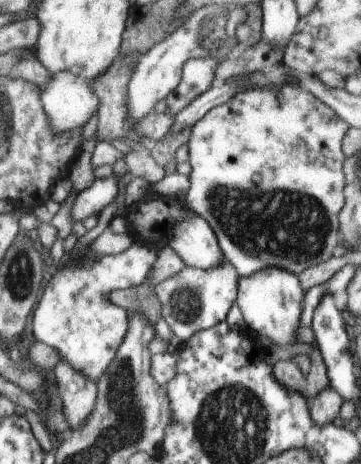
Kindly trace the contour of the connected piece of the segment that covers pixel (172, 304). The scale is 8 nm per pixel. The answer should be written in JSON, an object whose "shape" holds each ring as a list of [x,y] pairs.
{"shape":[[[223,259],[215,267],[207,269],[186,265],[161,283],[158,292],[162,296],[162,316],[178,343],[185,342],[194,333],[209,329],[226,319],[231,306],[236,303],[238,278],[237,270]]]}

